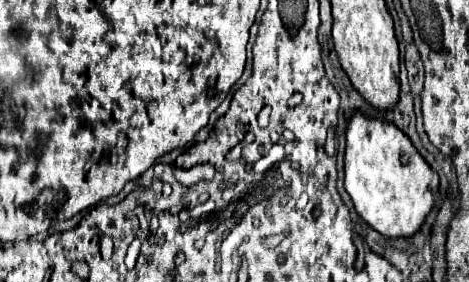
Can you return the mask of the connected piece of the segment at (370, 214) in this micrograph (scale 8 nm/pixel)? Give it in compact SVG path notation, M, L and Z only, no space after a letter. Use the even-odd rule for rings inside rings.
M355 113L347 127L347 151L345 151L345 189L353 199L357 215L375 231L387 239L411 239L419 233L423 221L433 211L439 197L439 175L425 163L413 143L393 125L381 119L367 119ZM403 155L409 159L403 161Z

